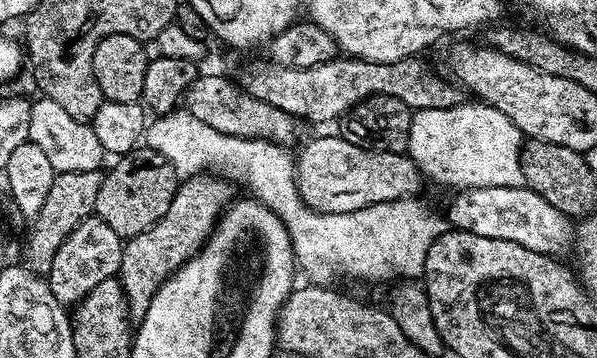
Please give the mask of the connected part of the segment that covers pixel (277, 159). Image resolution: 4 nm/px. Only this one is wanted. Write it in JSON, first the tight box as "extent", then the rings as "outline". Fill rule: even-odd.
{"extent":[143,110,447,286],"outline":[[[174,110],[169,112],[166,116],[157,116],[156,119],[146,127],[143,137],[144,143],[151,149],[155,150],[159,154],[163,154],[163,158],[167,158],[167,162],[171,162],[171,166],[177,171],[178,177],[188,178],[190,176],[199,176],[205,173],[220,174],[222,177],[229,179],[230,181],[237,182],[237,179],[241,178],[245,184],[250,184],[257,193],[260,199],[265,205],[267,205],[280,220],[282,220],[287,226],[287,234],[291,238],[293,243],[293,251],[295,253],[295,264],[298,269],[301,268],[306,272],[308,283],[316,284],[318,286],[329,286],[337,280],[340,276],[397,276],[393,278],[405,278],[409,272],[409,268],[413,272],[420,273],[423,268],[423,257],[427,254],[427,250],[431,250],[431,242],[435,242],[435,238],[439,238],[441,233],[446,231],[447,224],[444,219],[440,220],[433,212],[428,212],[423,205],[420,204],[420,199],[410,198],[408,200],[392,200],[391,202],[379,202],[375,206],[367,206],[366,208],[360,208],[359,210],[351,210],[350,212],[344,212],[343,214],[331,214],[330,212],[317,212],[314,208],[309,208],[301,201],[301,195],[297,189],[297,181],[295,179],[295,160],[291,155],[288,156],[288,151],[283,150],[282,145],[272,144],[270,140],[244,140],[238,136],[228,136],[227,134],[219,134],[219,130],[211,130],[211,126],[205,125],[203,122],[199,122],[199,118],[192,116],[190,112],[184,110]]]}

